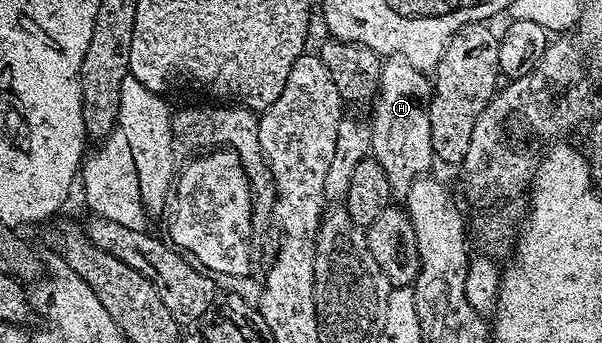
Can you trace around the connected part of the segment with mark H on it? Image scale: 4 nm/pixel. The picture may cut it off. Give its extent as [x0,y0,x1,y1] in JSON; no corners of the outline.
[369,56,436,199]

